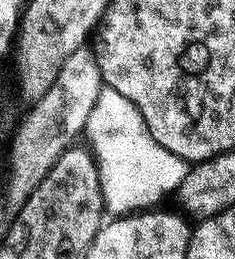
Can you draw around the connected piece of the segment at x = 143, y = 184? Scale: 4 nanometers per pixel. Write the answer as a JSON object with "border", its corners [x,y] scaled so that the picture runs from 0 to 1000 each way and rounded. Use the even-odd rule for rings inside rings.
{"border":[[[430,340],[370,452],[357,521],[409,614],[447,819],[472,834],[540,834],[660,795],[647,745],[681,745],[706,722],[757,730],[779,710],[779,614],[655,537],[570,398],[481,340]]]}

